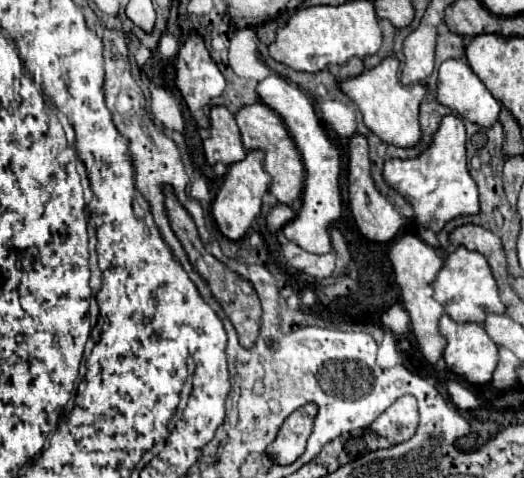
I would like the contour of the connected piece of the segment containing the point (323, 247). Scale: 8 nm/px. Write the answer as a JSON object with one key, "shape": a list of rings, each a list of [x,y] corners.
{"shape":[[[271,74],[265,80],[257,84],[257,94],[261,102],[265,102],[269,108],[273,108],[285,122],[289,134],[293,136],[295,146],[301,152],[303,166],[305,166],[305,190],[303,190],[303,206],[295,220],[287,222],[283,226],[283,234],[287,240],[295,242],[303,250],[311,254],[327,254],[331,250],[331,238],[329,238],[329,226],[341,216],[341,192],[339,192],[339,150],[331,144],[331,140],[325,136],[325,132],[319,126],[319,118],[315,114],[315,108],[311,100],[305,96],[305,92],[299,90],[299,86],[287,82],[279,74]]]}

